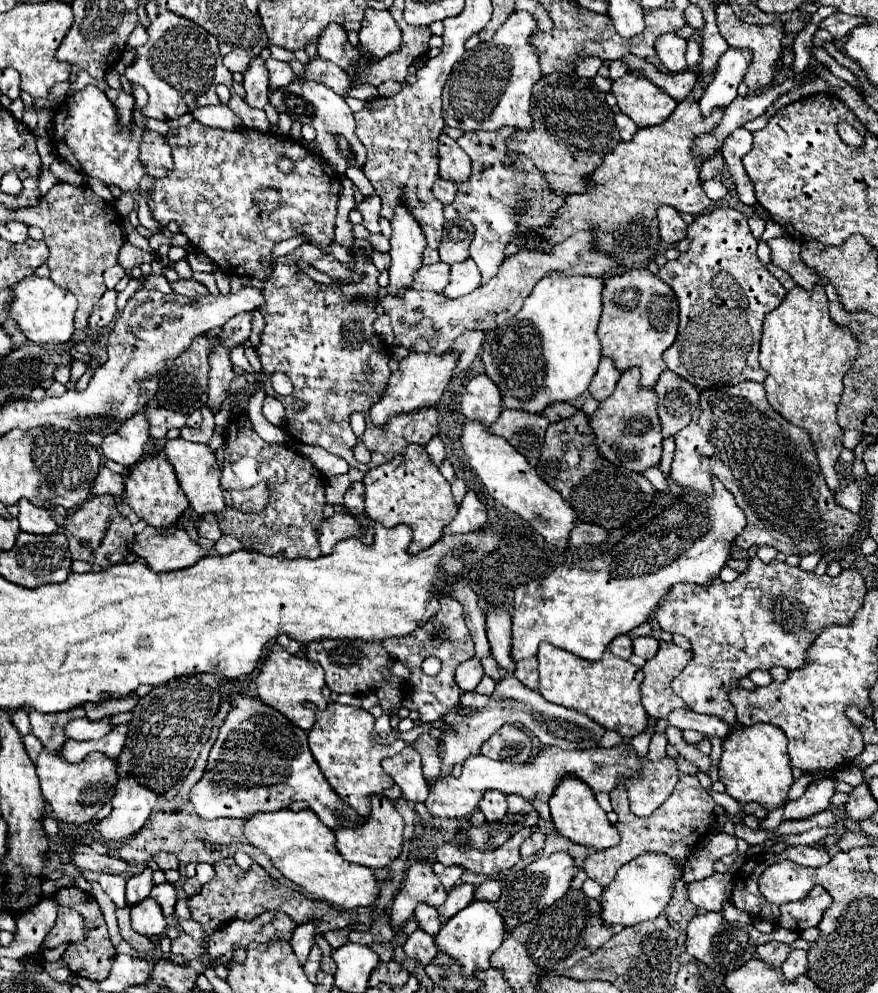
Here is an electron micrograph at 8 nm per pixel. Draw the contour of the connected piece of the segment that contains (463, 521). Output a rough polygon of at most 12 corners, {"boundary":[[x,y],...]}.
{"boundary":[[468,490],[444,534],[474,532],[486,524],[486,508]]}

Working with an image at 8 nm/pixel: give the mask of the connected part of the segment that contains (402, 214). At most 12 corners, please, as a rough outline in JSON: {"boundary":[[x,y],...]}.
{"boundary":[[398,208],[390,224],[388,294],[410,288],[426,240]]}

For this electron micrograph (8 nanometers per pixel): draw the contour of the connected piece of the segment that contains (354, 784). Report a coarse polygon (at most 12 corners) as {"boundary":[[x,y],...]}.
{"boundary":[[356,706],[314,710],[308,744],[332,790],[360,816],[394,786],[380,762],[406,743],[372,740]]}

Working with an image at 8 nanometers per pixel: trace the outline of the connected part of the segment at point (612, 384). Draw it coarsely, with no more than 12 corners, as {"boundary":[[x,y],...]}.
{"boundary":[[602,358],[588,388],[596,400],[604,400],[620,378],[612,358]]}

